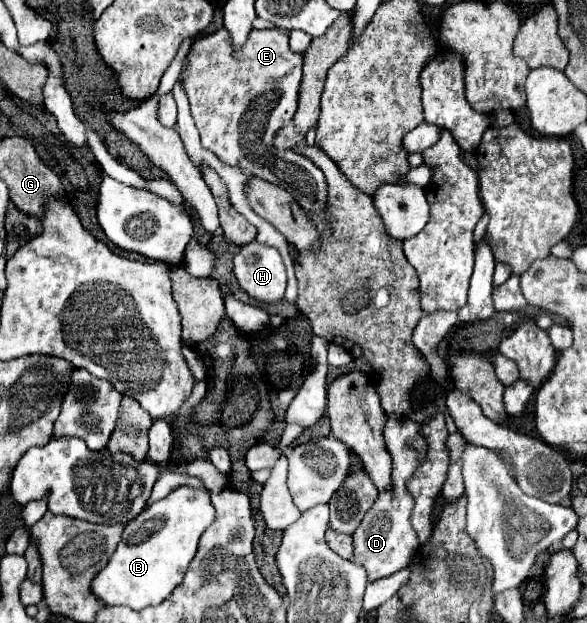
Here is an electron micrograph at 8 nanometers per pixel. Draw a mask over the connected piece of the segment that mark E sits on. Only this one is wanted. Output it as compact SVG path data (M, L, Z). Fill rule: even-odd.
M226 27L218 29L216 33L198 39L188 57L186 57L186 67L182 71L184 79L184 89L190 99L190 109L192 117L196 121L196 127L202 137L202 145L216 153L222 161L230 165L244 165L254 177L266 179L274 185L280 185L292 197L298 201L302 209L308 213L320 213L324 217L324 209L328 209L328 185L326 177L312 163L312 159L302 157L298 151L288 149L288 151L278 151L272 147L276 133L283 127L285 121L294 117L296 113L296 93L298 85L302 79L302 55L292 53L288 47L288 33L278 31L278 29L252 29L246 43L236 49L230 41L230 33Z

